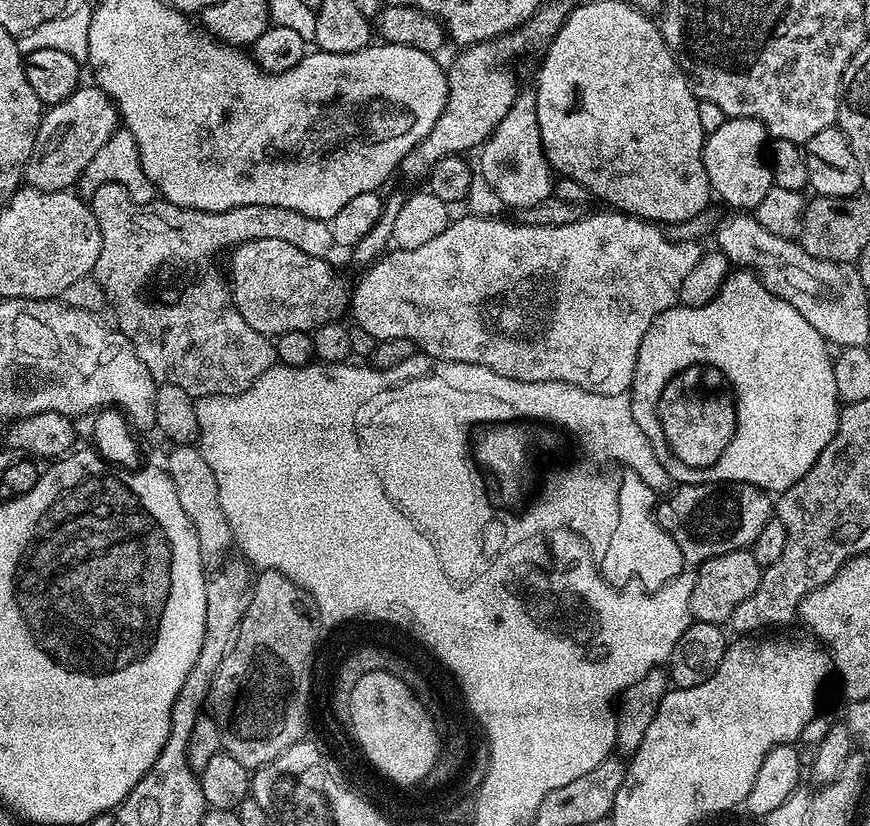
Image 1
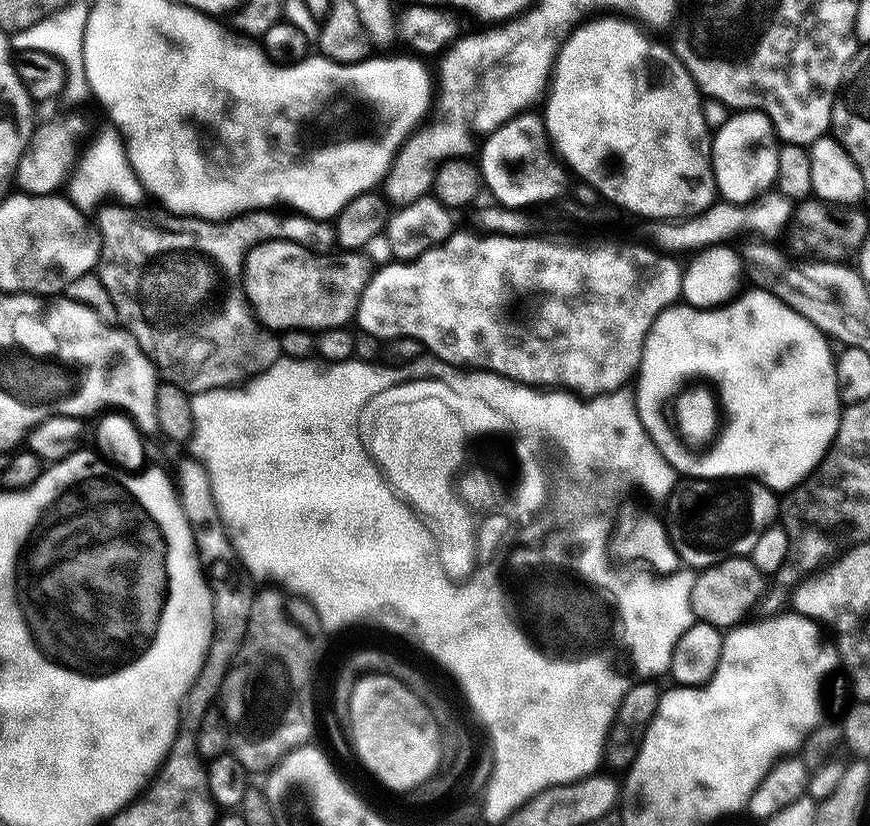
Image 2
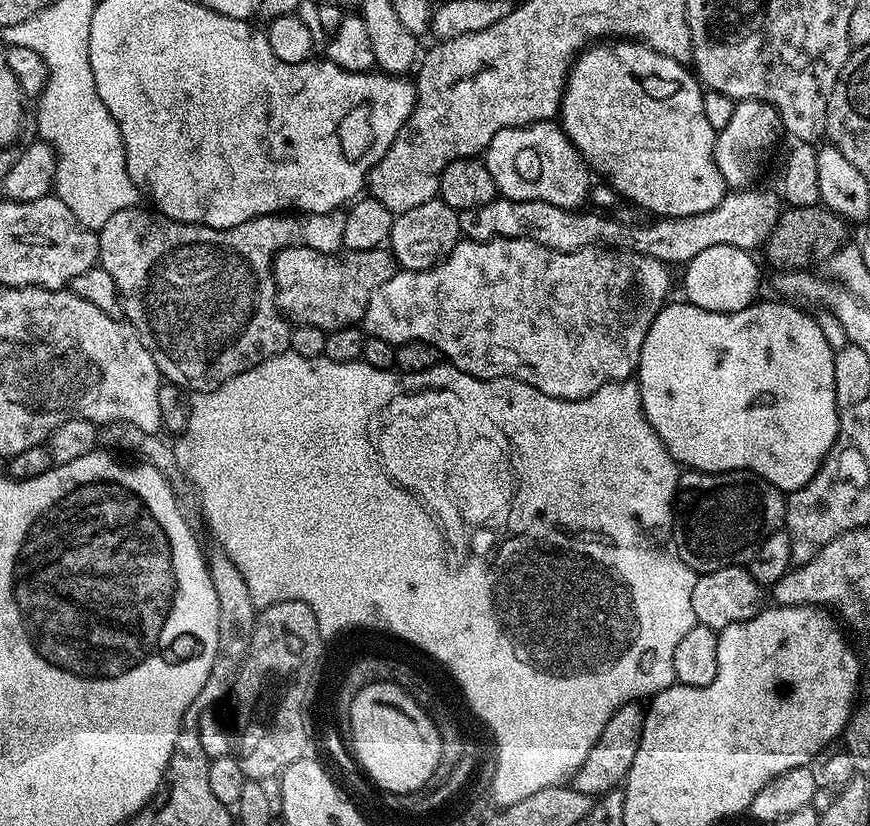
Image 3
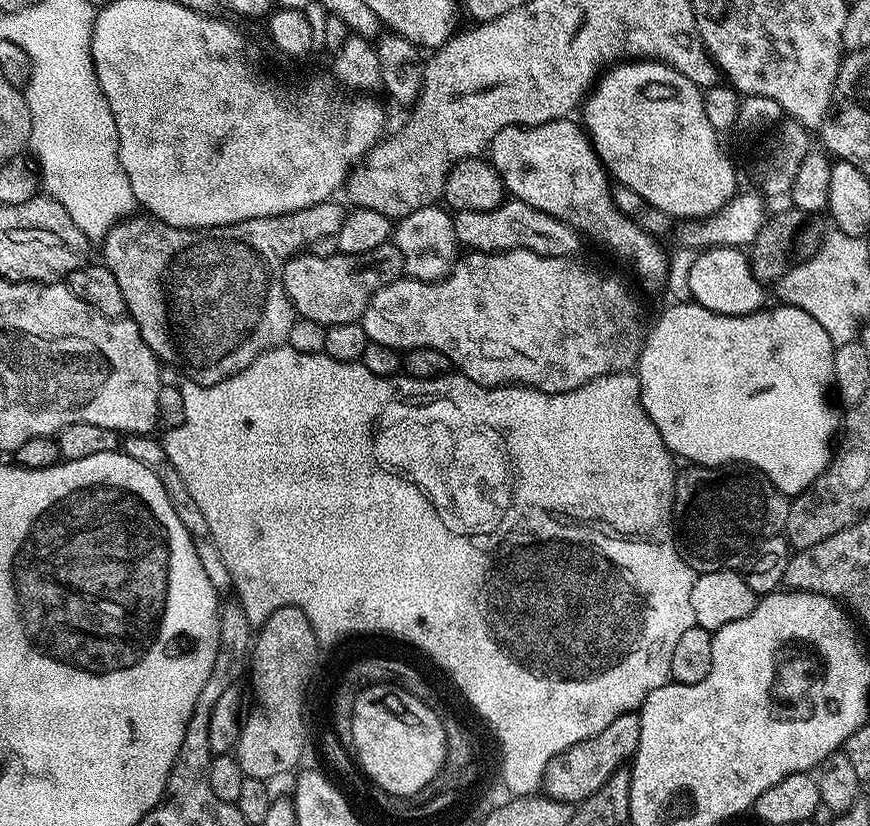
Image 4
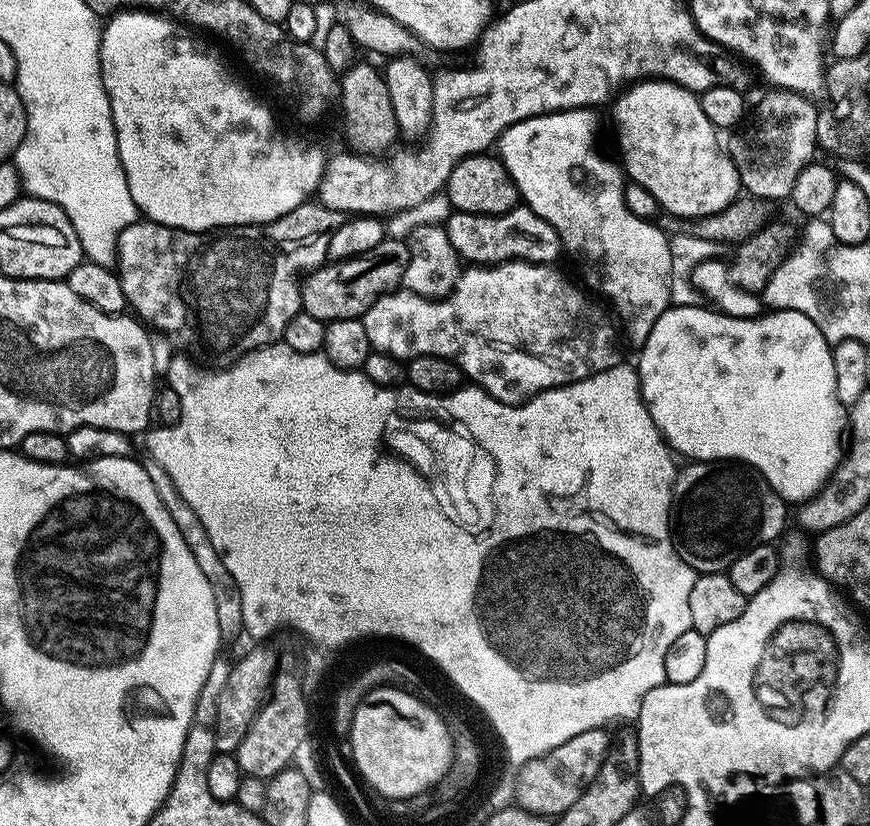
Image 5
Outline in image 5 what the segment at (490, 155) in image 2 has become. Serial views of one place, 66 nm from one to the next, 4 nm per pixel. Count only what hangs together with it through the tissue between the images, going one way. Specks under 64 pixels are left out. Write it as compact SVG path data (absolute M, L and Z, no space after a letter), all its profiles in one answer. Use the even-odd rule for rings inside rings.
M568 108L565 112L543 112L541 116L526 118L506 129L498 141L498 158L506 166L510 178L520 192L520 200L546 218L558 230L561 243L576 256L600 271L600 288L628 320L628 336L642 346L658 318L671 307L673 262L670 238L651 221L638 218L625 204L623 169L615 159L607 160L596 149L596 116L592 108Z

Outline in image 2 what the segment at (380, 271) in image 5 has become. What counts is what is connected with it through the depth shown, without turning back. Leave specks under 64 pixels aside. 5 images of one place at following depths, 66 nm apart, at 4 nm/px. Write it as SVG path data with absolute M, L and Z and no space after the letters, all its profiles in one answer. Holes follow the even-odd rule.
M289 240L256 244L242 265L247 301L260 323L280 334L290 328L323 330L351 325L374 273L374 264L364 255L360 250L340 250L335 254L312 252Z

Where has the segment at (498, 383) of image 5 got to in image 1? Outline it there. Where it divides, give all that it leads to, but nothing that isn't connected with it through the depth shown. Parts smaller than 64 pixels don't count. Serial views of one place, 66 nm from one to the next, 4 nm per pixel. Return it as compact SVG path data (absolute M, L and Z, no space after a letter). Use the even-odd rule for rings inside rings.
M619 210L604 211L608 212L596 212L593 216L592 213L586 214L578 222L557 228L531 228L528 224L519 222L502 224L498 220L479 220L476 216L453 219L448 228L442 230L438 238L426 242L426 246L418 246L418 250L405 252L392 250L383 258L377 259L369 267L373 268L365 274L364 281L351 293L351 315L356 315L355 323L358 327L366 330L378 342L390 338L410 338L423 355L434 356L438 360L480 364L483 368L494 370L511 380L531 384L558 382L571 384L583 392L603 396L625 395L631 389L632 380L636 376L636 359L642 346L642 338L646 338L646 330L650 330L656 318L667 308L673 307L679 301L683 279L698 264L702 248L699 248L699 243L696 242L670 240L655 223L642 220L638 216L630 216Z

